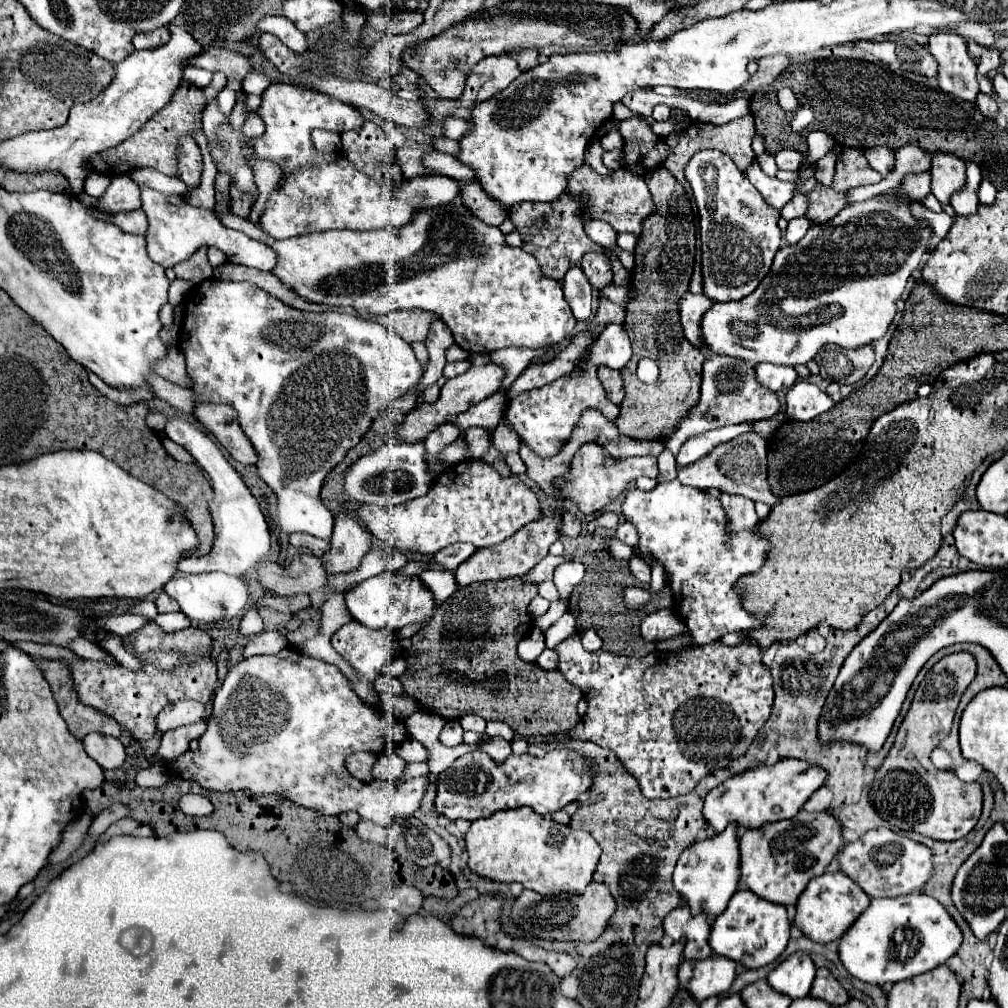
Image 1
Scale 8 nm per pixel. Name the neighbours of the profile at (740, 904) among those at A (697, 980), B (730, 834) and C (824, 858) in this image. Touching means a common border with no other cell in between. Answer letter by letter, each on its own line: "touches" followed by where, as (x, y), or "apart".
A: touches (724, 957)
B: touches (726, 906)
C: touches (765, 898)

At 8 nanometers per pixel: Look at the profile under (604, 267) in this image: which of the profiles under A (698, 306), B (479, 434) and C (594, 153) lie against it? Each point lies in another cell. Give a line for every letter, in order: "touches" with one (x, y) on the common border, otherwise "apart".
A: apart
B: apart
C: apart

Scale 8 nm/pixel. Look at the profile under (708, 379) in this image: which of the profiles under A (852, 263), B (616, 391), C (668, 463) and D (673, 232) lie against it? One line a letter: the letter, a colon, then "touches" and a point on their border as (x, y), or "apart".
A: touches (733, 356)
B: apart
C: touches (670, 451)
D: touches (698, 398)

